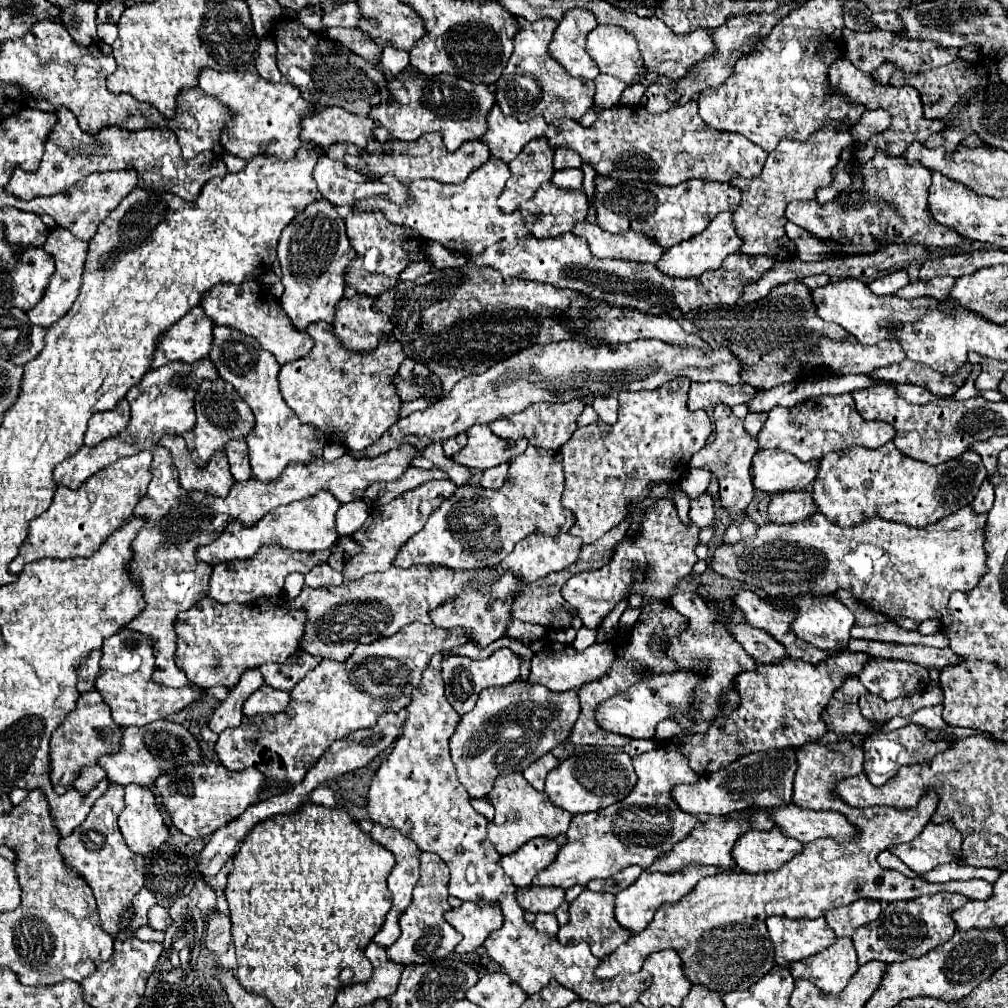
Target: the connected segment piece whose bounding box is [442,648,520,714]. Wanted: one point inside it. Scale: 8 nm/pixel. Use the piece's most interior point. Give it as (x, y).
(465, 679)

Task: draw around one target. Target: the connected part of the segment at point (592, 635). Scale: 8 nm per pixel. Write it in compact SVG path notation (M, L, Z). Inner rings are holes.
M582 626L578 632L576 632L576 640L572 642L572 646L578 650L578 652L582 652L582 650L586 650L588 646L592 646L594 642L596 642L596 634L598 634L598 628L586 628L586 626Z

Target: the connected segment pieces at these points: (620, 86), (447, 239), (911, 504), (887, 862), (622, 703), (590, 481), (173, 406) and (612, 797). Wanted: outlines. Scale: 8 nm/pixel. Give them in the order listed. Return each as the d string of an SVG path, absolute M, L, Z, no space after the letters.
M598 74L596 82L596 96L594 96L594 110L604 110L610 106L616 106L622 92L628 88L626 82L618 78L610 78L606 74Z
M490 158L480 170L468 176L468 180L462 184L442 184L430 178L414 180L408 184L410 202L406 204L394 204L386 196L372 196L372 198L362 198L360 202L354 202L352 210L354 212L382 210L388 222L410 226L426 240L434 240L434 242L440 242L448 250L474 256L494 242L500 242L504 238L514 238L514 236L520 238L528 234L528 230L520 222L520 212L498 214L500 210L496 206L496 200L502 194L508 178L510 178L510 170L506 162L498 158Z
M894 442L876 450L850 446L822 458L812 496L818 510L838 526L854 526L856 522L878 516L922 528L968 506L986 476L980 456L970 450L944 464L930 466L902 454Z
M886 850L878 854L878 862L880 862L880 866L884 866L884 868L896 868L896 870L902 870L902 874L912 874L910 870L906 870L906 866L904 866L902 862L896 862L896 858L892 858Z
M684 670L672 674L656 674L656 676L652 674L632 684L622 694L616 694L600 702L600 706L596 706L594 718L602 730L622 734L634 740L654 738L656 724L668 716L678 718L678 722L684 728L690 728L692 720L688 718L688 694L692 694L692 686L696 686L696 678L692 678L692 674L684 674Z
M676 380L652 392L650 390L624 392L618 396L620 410L616 424L608 426L598 420L590 426L578 428L576 434L570 438L570 442L566 442L560 448L564 458L564 474L566 474L562 504L576 514L576 524L572 526L570 534L580 536L586 544L596 542L600 536L604 536L610 528L614 528L626 518L630 506L636 506L638 502L646 500L654 484L678 482L688 474L686 470L690 470L692 456L706 444L708 436L712 434L712 422L704 410L688 412L686 408L688 388L690 382Z
M208 358L194 362L194 364L168 362L168 366L162 366L160 370L148 370L144 374L144 378L136 386L132 386L132 390L128 390L128 394L126 394L126 400L130 402L130 414L132 414L130 422L126 426L126 434L116 434L116 436L112 436L92 448L82 446L76 454L72 454L70 458L66 458L62 464L58 464L54 468L56 484L76 490L86 482L86 478L90 478L92 474L96 474L104 466L116 462L118 458L134 456L142 450L148 450L150 446L158 444L158 440L164 434L188 432L196 422L196 416L192 410L194 390L206 378L208 380L218 378L216 368L212 366L212 362Z
M590 752L590 754L568 758L558 766L558 770L552 770L552 774L548 774L546 778L544 792L548 794L554 806L568 810L570 814L584 814L620 802L632 792L636 780L638 776L634 772L632 758L626 752L618 752L618 754Z

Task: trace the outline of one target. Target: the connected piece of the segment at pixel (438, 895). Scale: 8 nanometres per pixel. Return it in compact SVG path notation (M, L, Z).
M424 852L420 856L420 880L414 886L414 898L406 914L400 916L400 928L402 934L400 938L386 950L388 960L396 964L428 964L446 958L460 942L460 934L448 926L444 920L444 912L450 910L448 904L448 882L450 882L450 872L448 866L444 866L444 860L440 860L436 854Z

